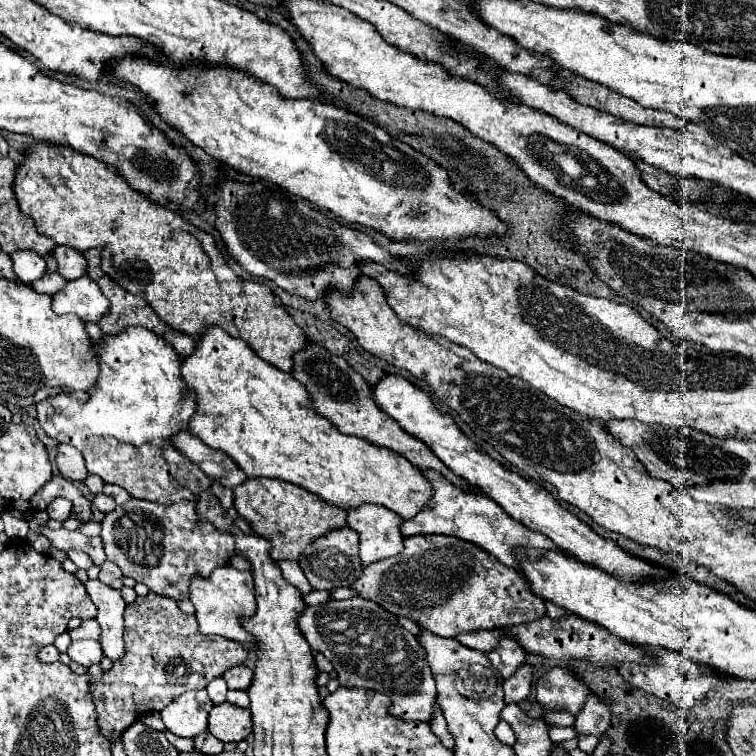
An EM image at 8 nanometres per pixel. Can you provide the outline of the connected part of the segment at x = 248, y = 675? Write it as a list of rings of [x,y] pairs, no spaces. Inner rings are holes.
[[[232,666],[224,672],[224,680],[228,682],[228,688],[242,688],[246,690],[252,682],[252,668],[248,666]]]

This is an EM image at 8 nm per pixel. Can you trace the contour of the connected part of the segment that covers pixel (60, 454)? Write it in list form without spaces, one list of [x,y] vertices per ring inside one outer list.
[[[58,444],[56,466],[58,466],[58,472],[72,482],[84,482],[88,476],[88,470],[84,466],[84,458],[82,458],[80,450],[76,450],[68,444]]]

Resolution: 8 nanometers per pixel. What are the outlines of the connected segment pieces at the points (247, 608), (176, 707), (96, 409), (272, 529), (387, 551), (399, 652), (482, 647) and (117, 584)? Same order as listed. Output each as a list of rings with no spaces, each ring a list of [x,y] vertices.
[[[220,566],[208,578],[200,578],[198,574],[190,580],[190,602],[196,608],[196,620],[200,632],[206,636],[218,634],[236,642],[254,642],[248,632],[240,626],[240,616],[250,616],[256,610],[254,602],[254,586],[252,574],[248,570],[236,570],[234,566]]]
[[[200,688],[184,692],[180,698],[176,698],[176,702],[168,704],[160,716],[166,728],[176,736],[194,738],[196,734],[208,730],[208,712],[212,706],[214,704],[206,688]]]
[[[128,326],[116,334],[102,334],[100,342],[92,342],[90,348],[100,366],[96,386],[92,386],[90,398],[84,406],[84,416],[88,418],[88,430],[92,434],[114,436],[120,442],[140,446],[158,438],[168,440],[172,434],[188,428],[188,420],[194,414],[194,396],[186,394],[184,390],[180,376],[180,356],[176,350],[172,350],[172,346],[168,346],[168,342],[142,326]]]
[[[248,478],[234,490],[234,506],[238,514],[250,522],[256,534],[272,540],[270,556],[274,560],[298,562],[304,548],[310,546],[316,538],[346,526],[346,512],[342,508],[324,502],[302,486],[280,480]]]
[[[362,504],[346,512],[348,526],[360,534],[360,558],[364,566],[402,552],[400,514],[378,504]]]
[[[350,598],[350,600],[330,600],[328,604],[308,606],[306,614],[300,618],[300,630],[306,636],[310,648],[314,652],[322,652],[336,668],[340,686],[350,688],[370,688],[392,698],[390,714],[404,718],[404,720],[422,720],[430,722],[432,718],[432,704],[436,700],[436,684],[424,652],[420,644],[416,644],[416,636],[404,630],[398,624],[398,618],[384,610],[380,604],[370,602],[366,598]]]
[[[486,630],[486,632],[472,632],[472,634],[460,634],[456,636],[456,640],[468,648],[480,650],[480,652],[488,652],[494,650],[494,642],[498,640],[498,636],[502,634],[502,630]]]
[[[106,560],[106,562],[100,566],[100,576],[98,576],[98,580],[100,580],[102,584],[106,584],[106,586],[112,586],[112,588],[120,590],[120,588],[122,588],[122,570],[120,570],[114,562]]]

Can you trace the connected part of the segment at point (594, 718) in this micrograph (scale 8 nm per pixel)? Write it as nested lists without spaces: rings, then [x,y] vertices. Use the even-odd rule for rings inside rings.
[[[590,692],[584,702],[584,708],[576,714],[574,726],[578,734],[600,736],[602,732],[606,732],[606,728],[610,726],[610,718],[612,718],[610,712],[612,710],[609,703]]]

